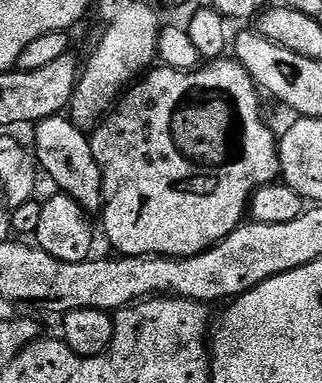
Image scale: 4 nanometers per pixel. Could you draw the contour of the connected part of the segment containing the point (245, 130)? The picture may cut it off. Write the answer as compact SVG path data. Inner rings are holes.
M215 59L190 71L166 67L158 68L152 68L146 76L136 80L122 94L118 104L90 134L93 155L99 166L103 168L104 206L101 210L103 229L107 232L108 243L115 248L112 250L124 257L192 257L205 252L206 249L216 245L217 242L225 239L232 231L244 224L245 214L248 212L253 194L262 185L272 184L280 176L277 133L274 133L267 126L267 121L263 118L263 109L259 106L260 90L251 80L243 65L234 59Z

